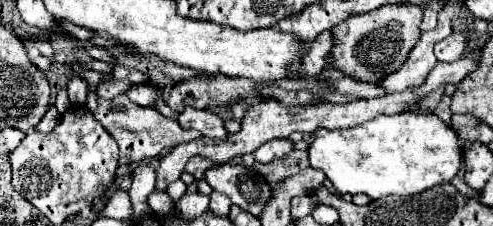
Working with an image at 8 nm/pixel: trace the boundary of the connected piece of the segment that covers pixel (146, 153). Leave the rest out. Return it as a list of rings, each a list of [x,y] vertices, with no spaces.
[[[124,94],[114,98],[114,100],[100,102],[100,106],[94,110],[94,116],[96,116],[96,120],[102,122],[102,126],[118,142],[118,148],[120,148],[120,160],[118,162],[122,166],[156,158],[156,156],[162,154],[162,150],[170,150],[170,148],[174,148],[178,144],[186,144],[186,142],[202,138],[200,132],[184,130],[184,128],[180,128],[180,124],[176,120],[168,120],[156,108],[138,106],[138,104],[130,102]]]

